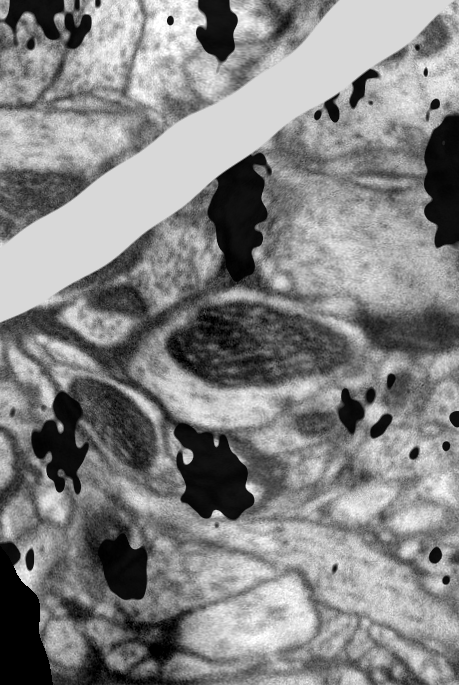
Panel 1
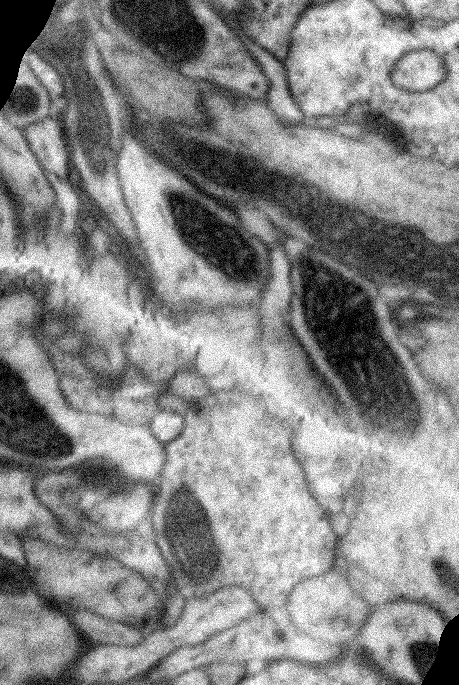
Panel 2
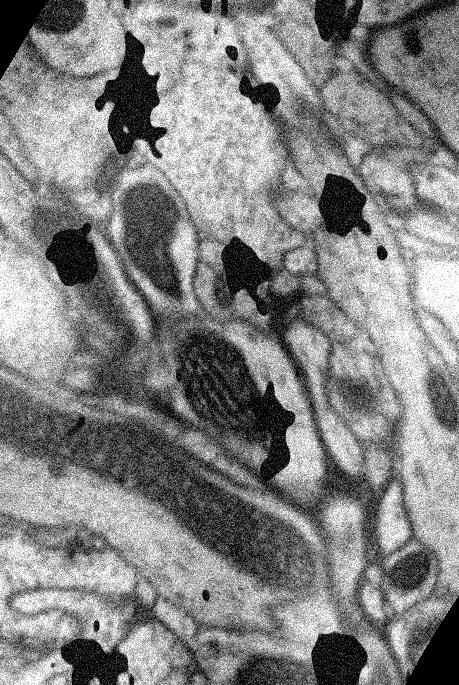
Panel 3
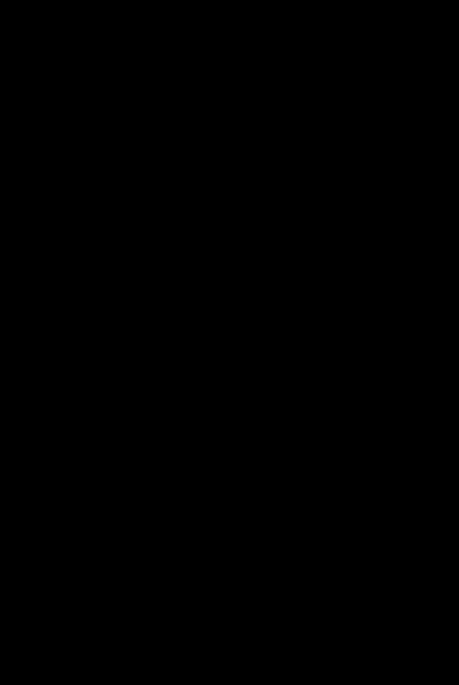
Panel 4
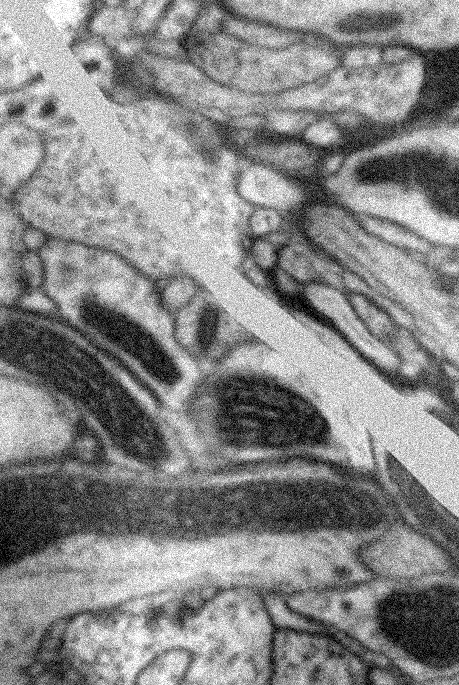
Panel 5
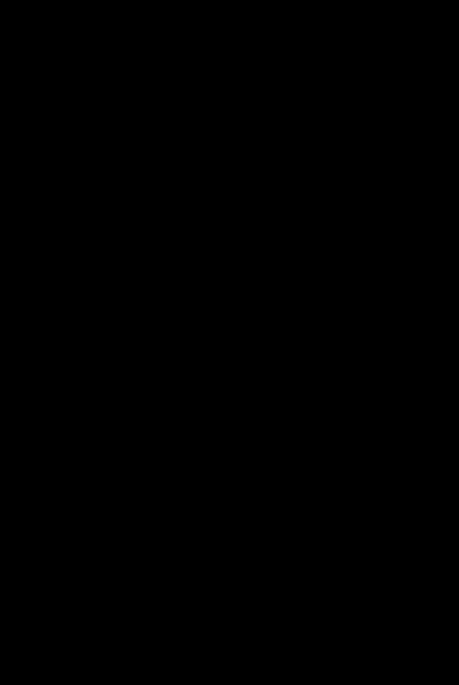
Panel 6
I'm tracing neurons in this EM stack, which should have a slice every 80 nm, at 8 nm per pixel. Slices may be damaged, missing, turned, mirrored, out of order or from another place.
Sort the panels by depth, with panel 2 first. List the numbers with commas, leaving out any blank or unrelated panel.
2, 5, 3, 1

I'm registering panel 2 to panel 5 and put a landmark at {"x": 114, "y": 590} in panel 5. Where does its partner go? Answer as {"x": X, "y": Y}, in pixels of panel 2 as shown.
{"x": 430, "y": 172}

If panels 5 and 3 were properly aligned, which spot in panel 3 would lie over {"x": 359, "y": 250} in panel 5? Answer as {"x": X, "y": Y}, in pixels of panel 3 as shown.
{"x": 378, "y": 325}

